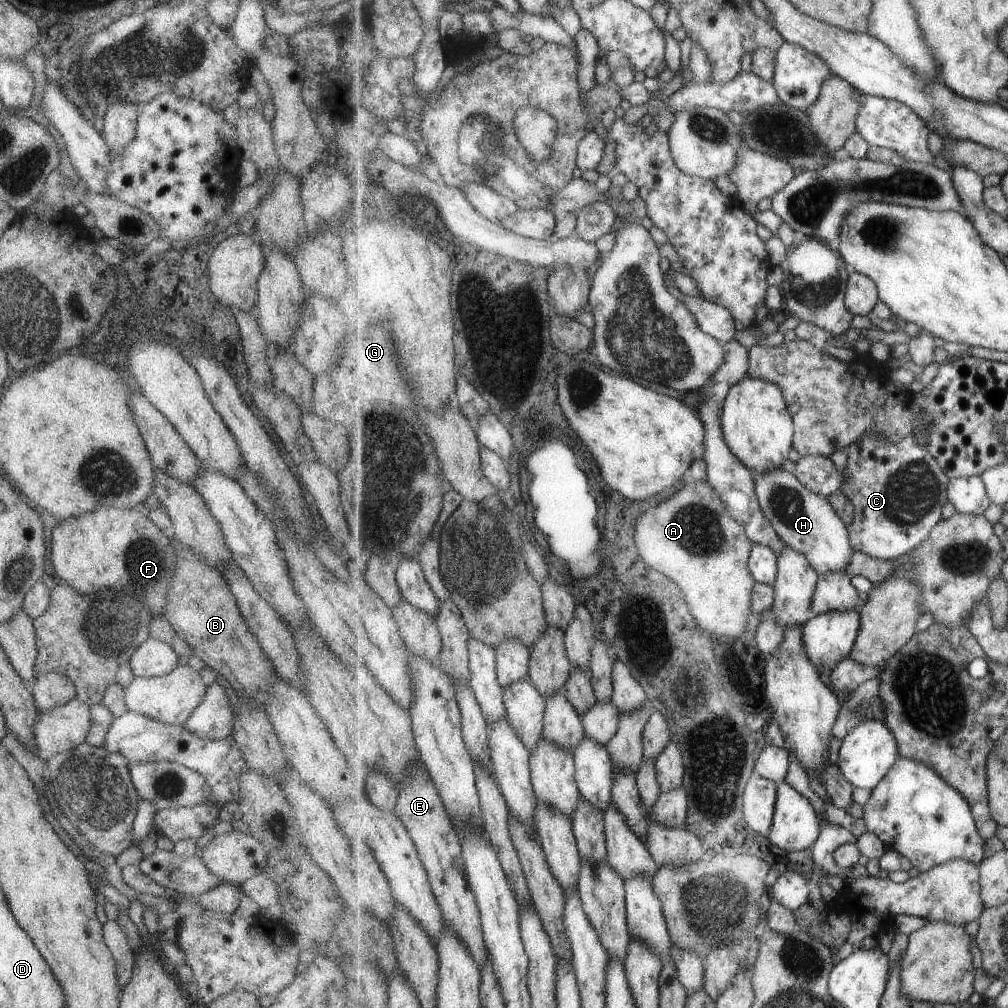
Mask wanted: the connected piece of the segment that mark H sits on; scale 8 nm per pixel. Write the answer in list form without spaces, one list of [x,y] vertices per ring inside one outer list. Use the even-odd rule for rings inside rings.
[[[781,468],[756,476],[755,482],[765,516],[773,523],[773,528],[787,546],[805,554],[809,564],[820,575],[847,571],[856,550],[849,540],[848,525],[840,514],[837,514],[828,497],[815,494],[797,478],[797,475],[785,473]]]

